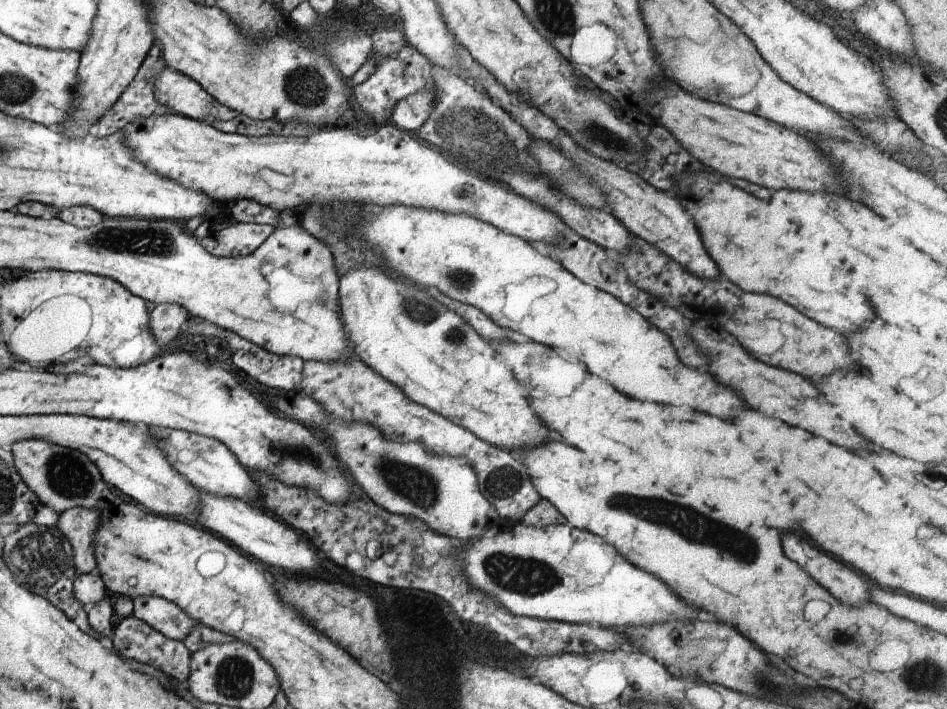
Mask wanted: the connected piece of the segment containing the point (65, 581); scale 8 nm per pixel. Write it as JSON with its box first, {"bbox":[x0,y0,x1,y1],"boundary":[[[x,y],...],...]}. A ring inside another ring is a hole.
{"bbox":[3,520,119,654],"boundary":[[[38,520],[28,522],[6,538],[3,554],[12,574],[20,582],[20,586],[28,586],[28,591],[49,599],[85,632],[98,638],[104,647],[119,654],[113,648],[111,638],[100,637],[94,632],[87,619],[87,608],[74,596],[73,582],[77,574],[73,565],[73,552],[56,525],[47,527],[40,524]]]}

